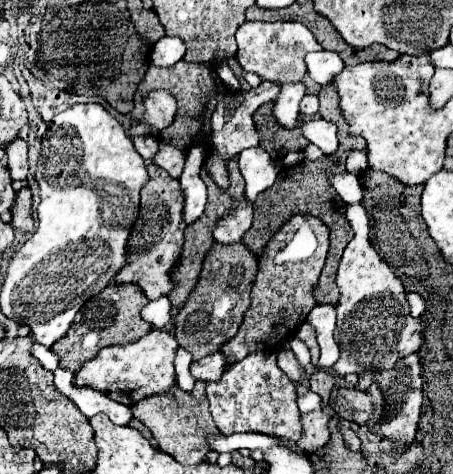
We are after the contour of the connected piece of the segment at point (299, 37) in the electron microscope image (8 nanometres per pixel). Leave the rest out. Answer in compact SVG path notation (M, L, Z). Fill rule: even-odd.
M243 22L237 30L237 46L237 60L243 70L277 84L301 82L305 76L305 56L321 50L321 44L317 44L317 38L303 22Z

